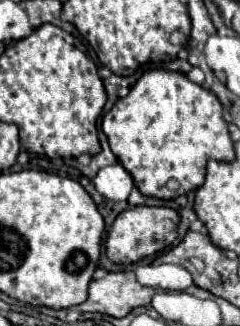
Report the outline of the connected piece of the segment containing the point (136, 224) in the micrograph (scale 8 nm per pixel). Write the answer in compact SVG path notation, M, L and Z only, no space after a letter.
M133 206L123 210L107 236L105 252L107 258L115 264L131 264L137 260L143 260L155 252L161 252L165 246L169 246L177 238L179 228L179 212L167 206Z

